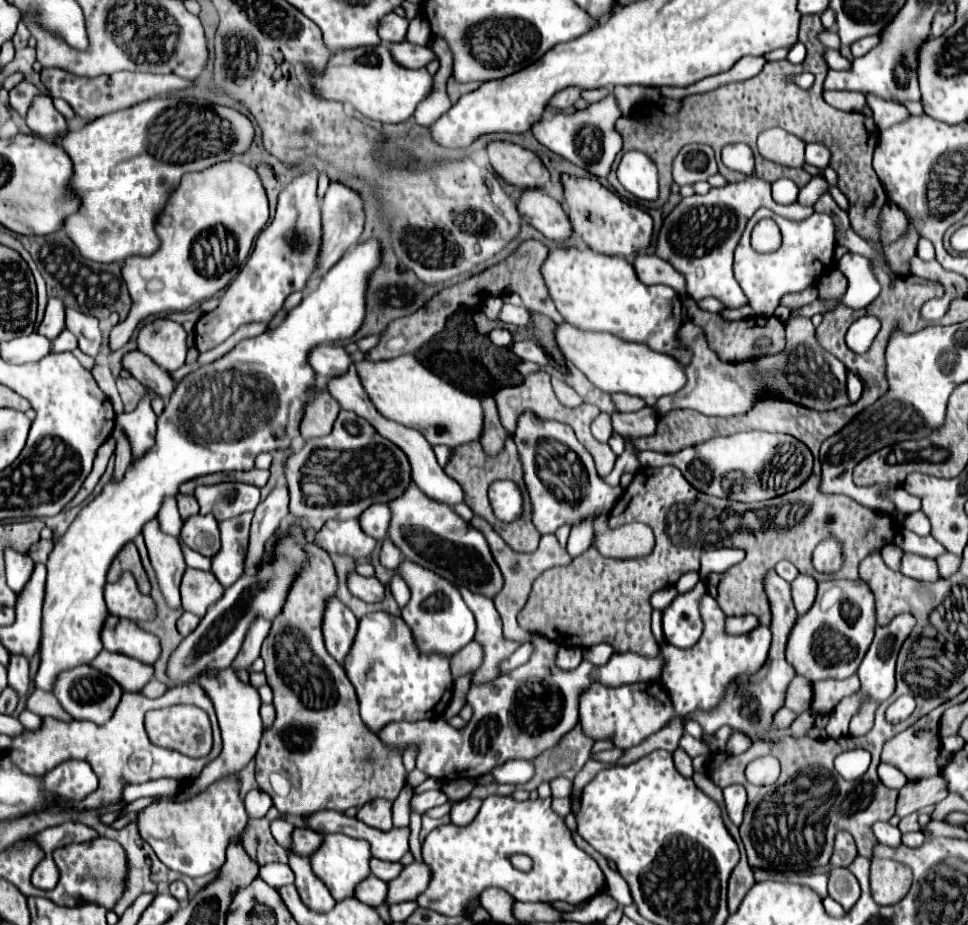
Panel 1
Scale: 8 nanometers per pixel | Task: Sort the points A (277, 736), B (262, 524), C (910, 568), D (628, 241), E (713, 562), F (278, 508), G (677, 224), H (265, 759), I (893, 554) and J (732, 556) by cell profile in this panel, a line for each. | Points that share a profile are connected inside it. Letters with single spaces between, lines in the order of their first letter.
A H
B F
C
D
E J
G
I

